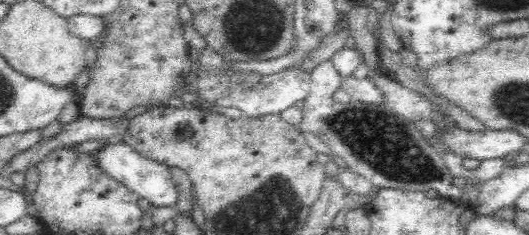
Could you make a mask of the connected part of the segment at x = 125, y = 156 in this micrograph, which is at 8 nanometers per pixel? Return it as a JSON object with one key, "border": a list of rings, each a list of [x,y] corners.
{"border":[[[124,142],[107,143],[92,153],[94,164],[109,178],[125,185],[138,199],[145,199],[154,209],[173,208],[178,194],[169,167],[141,156],[131,145]]]}

